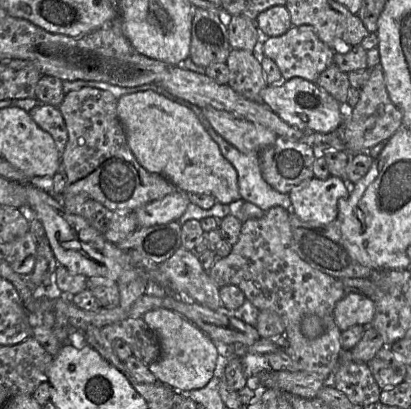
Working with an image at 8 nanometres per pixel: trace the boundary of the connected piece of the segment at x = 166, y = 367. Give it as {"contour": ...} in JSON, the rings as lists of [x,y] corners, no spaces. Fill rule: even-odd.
{"contour":[[[152,310],[145,313],[142,319],[156,334],[160,344],[159,359],[148,365],[157,381],[177,392],[188,392],[205,387],[214,376],[219,356],[214,341],[195,324],[171,310]]]}

